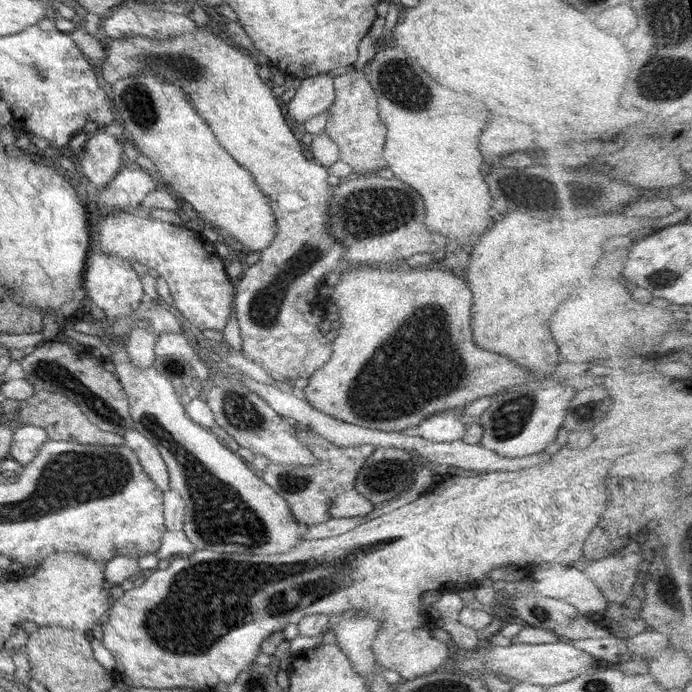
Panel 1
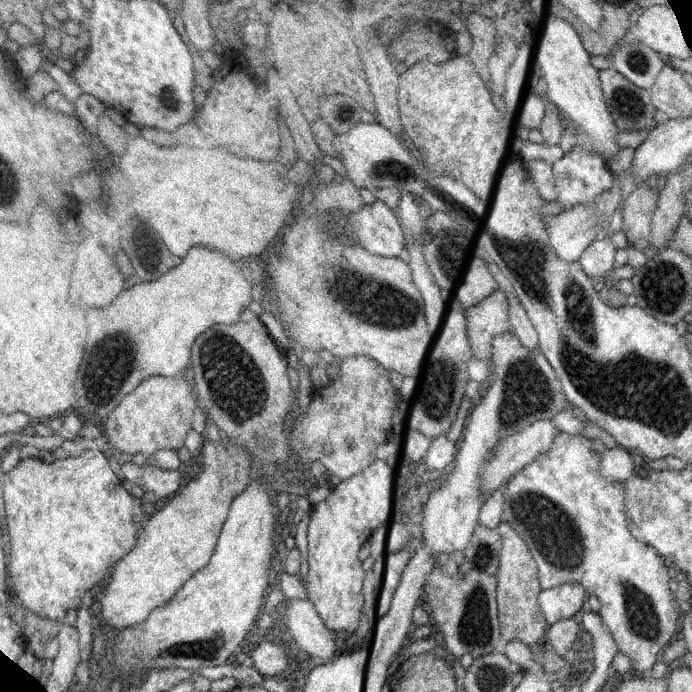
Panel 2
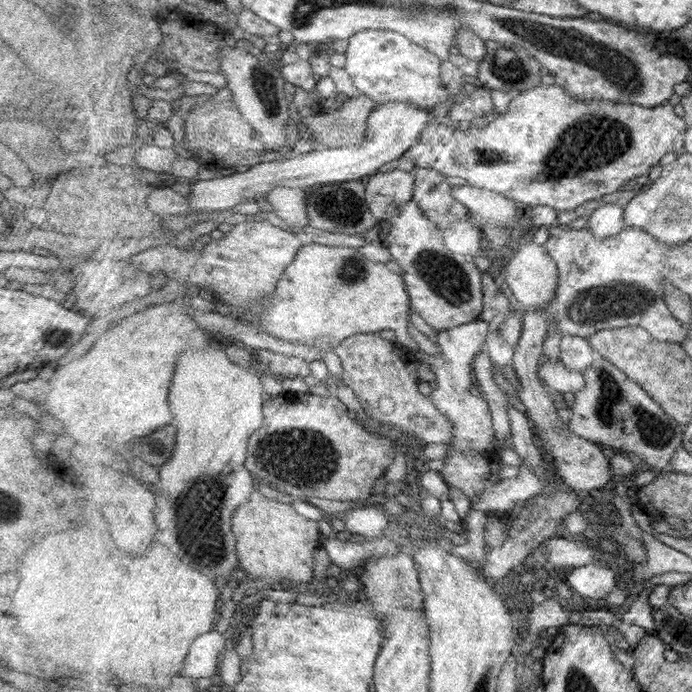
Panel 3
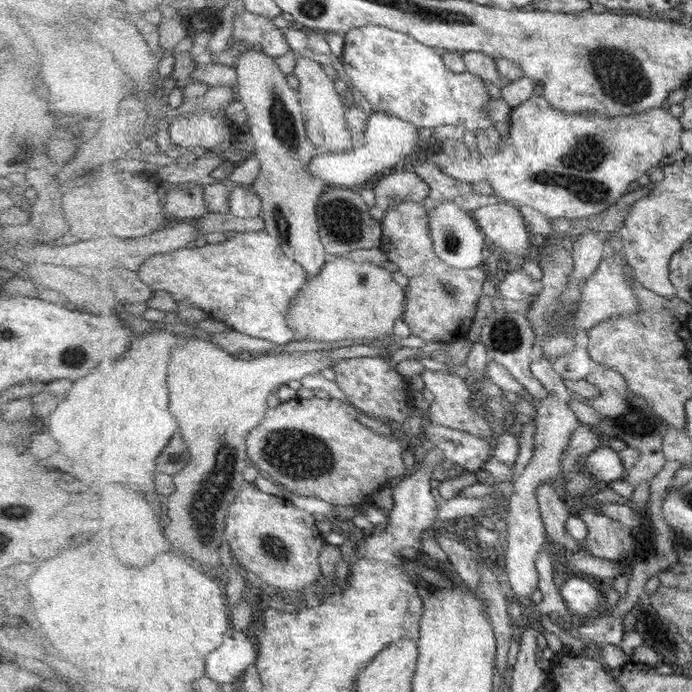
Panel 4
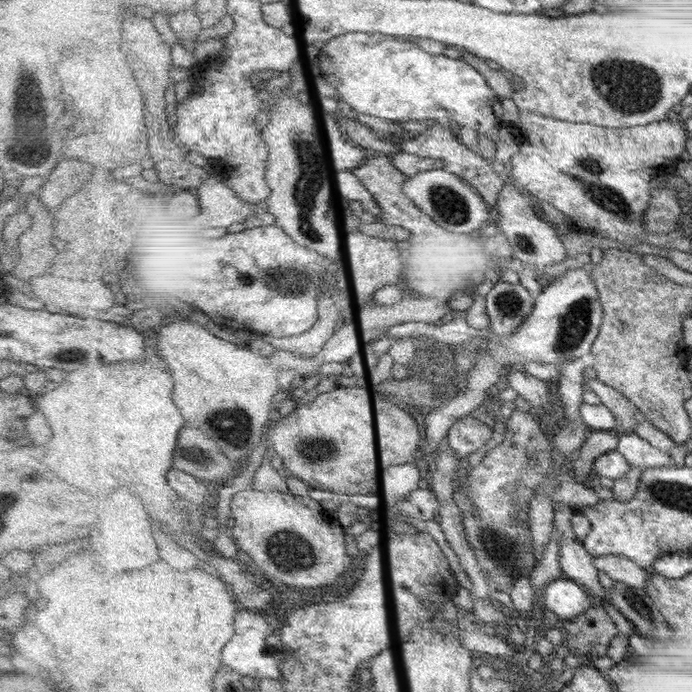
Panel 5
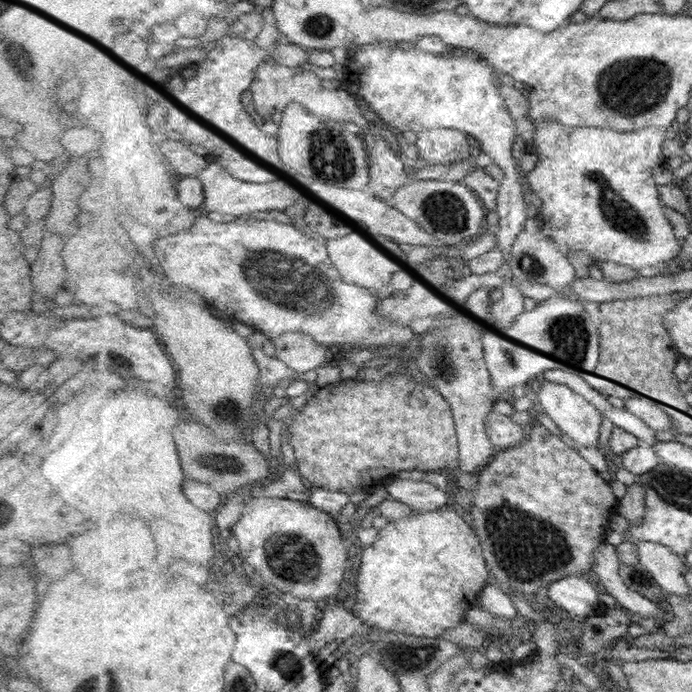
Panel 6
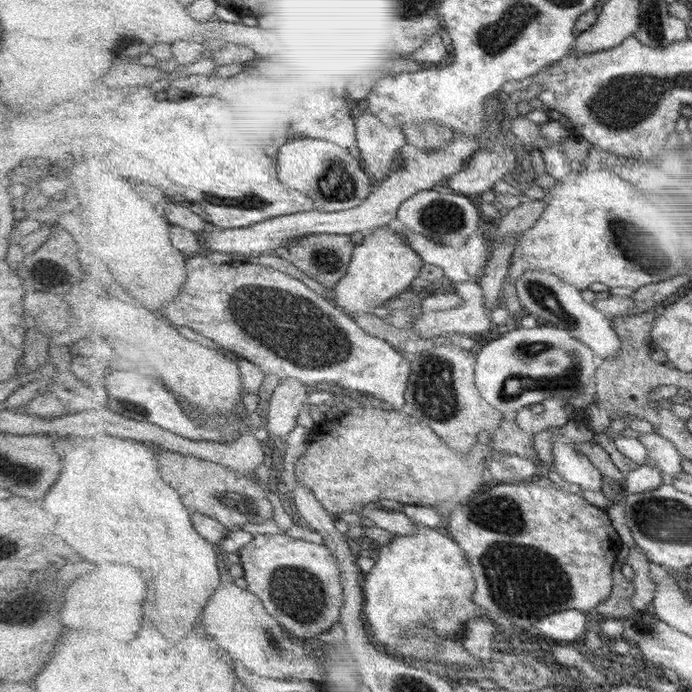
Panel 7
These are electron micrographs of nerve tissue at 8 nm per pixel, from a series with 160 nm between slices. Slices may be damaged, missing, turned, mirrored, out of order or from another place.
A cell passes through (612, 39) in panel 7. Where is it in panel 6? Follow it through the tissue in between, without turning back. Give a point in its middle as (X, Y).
(633, 1)

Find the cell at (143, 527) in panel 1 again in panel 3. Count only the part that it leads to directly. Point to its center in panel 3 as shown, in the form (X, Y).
(604, 283)

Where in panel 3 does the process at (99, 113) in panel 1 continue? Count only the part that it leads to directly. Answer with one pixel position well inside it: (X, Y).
(585, 691)

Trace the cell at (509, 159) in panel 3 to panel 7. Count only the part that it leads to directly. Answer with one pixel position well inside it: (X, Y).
(597, 227)

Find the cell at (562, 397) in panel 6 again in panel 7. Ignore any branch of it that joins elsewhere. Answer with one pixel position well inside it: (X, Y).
(574, 468)

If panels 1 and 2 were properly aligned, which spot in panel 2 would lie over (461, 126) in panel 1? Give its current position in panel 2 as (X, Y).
(114, 316)

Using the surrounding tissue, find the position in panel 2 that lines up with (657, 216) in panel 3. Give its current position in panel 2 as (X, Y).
(633, 505)

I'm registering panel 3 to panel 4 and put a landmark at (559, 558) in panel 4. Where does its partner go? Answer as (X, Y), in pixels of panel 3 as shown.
(565, 552)

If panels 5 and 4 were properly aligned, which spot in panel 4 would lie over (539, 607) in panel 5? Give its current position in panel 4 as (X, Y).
(546, 609)

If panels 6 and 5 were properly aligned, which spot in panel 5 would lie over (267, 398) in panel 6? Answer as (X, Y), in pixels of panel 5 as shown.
(273, 398)

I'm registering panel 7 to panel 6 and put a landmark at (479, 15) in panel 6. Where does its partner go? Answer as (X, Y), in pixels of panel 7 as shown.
(472, 31)

